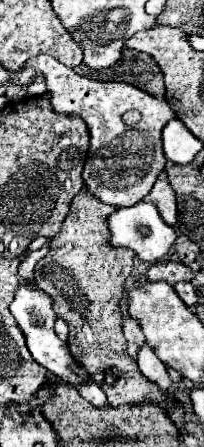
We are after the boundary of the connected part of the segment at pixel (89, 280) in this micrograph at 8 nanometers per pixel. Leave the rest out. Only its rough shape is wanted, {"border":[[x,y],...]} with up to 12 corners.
{"border":[[80,190],[34,280],[110,406],[162,392],[126,352],[134,252]]}

